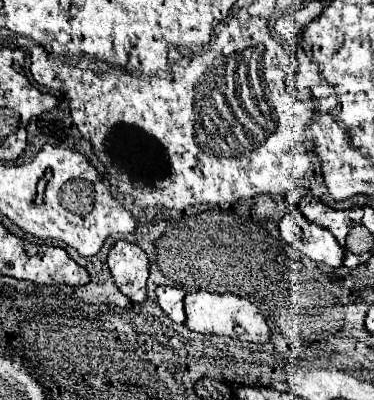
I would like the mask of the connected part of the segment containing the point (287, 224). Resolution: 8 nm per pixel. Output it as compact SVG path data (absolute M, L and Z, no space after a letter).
M298 207L286 213L278 225L282 237L312 261L320 261L332 267L342 267L344 249L336 243L330 231L308 221Z

